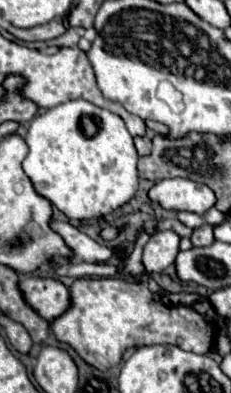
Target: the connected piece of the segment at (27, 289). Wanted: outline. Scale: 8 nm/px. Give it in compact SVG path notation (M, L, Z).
M28 277L20 281L20 289L32 309L36 309L46 321L58 319L70 307L70 291L58 279Z

